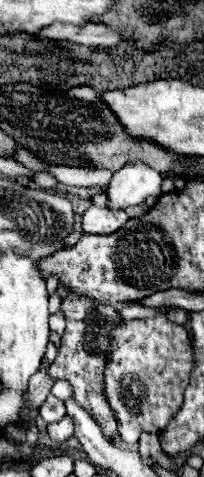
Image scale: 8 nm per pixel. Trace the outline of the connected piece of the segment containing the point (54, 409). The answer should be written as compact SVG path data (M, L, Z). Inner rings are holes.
M48 395L46 401L38 407L38 413L46 423L54 423L54 421L60 421L66 415L66 407L60 399L56 399L54 395Z

